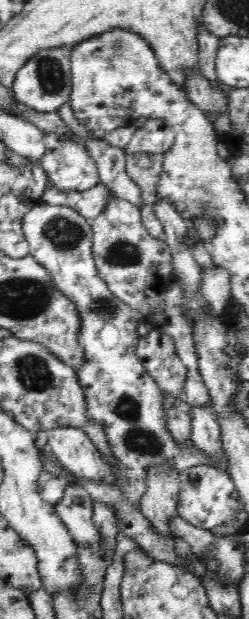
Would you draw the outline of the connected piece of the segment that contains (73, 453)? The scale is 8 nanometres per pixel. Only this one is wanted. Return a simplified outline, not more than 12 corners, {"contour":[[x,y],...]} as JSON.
{"contour":[[79,428],[35,433],[75,479],[101,482],[109,468]]}

